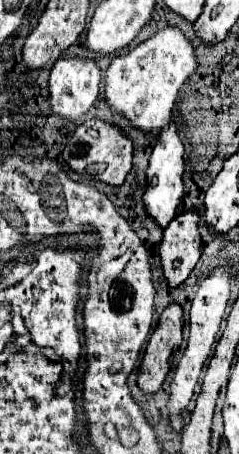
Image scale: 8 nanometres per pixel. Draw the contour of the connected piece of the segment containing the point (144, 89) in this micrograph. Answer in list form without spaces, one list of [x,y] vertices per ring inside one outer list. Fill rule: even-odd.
[[[165,27],[131,53],[115,57],[105,73],[105,101],[109,109],[157,141],[161,129],[171,123],[171,109],[179,87],[197,67],[193,51],[193,43],[177,27]]]

